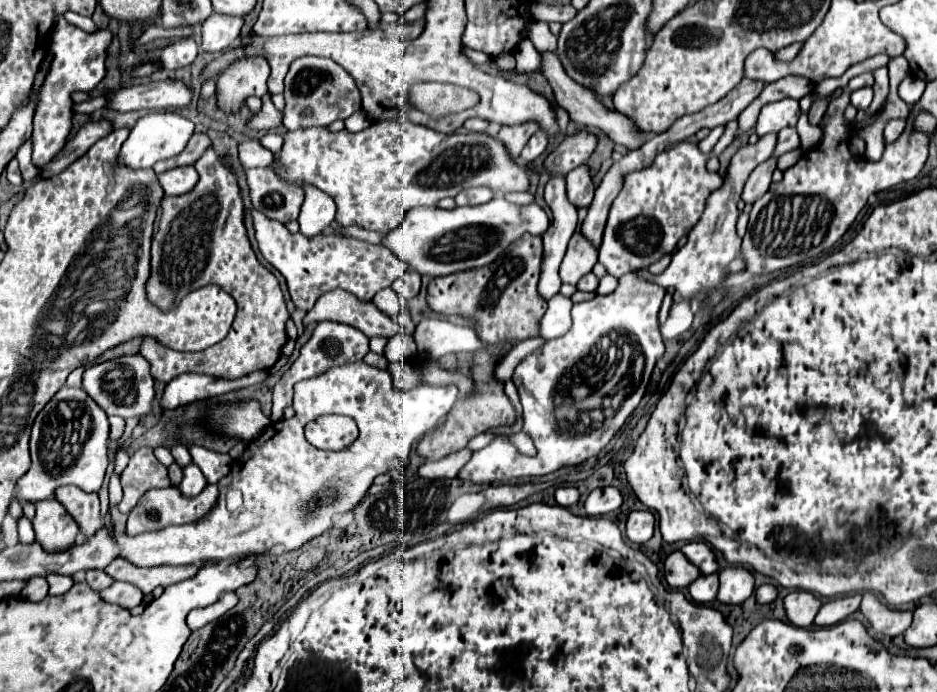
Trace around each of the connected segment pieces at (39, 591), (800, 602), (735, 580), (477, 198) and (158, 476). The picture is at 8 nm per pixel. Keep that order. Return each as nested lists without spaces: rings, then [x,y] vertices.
[[[44,577],[28,579],[28,583],[22,591],[22,597],[28,599],[28,601],[42,601],[46,595],[48,595],[48,583],[46,583]]]
[[[792,591],[784,597],[784,607],[792,625],[810,627],[822,603],[808,591]]]
[[[726,567],[720,573],[720,603],[744,603],[754,591],[754,575],[746,567]]]
[[[476,187],[476,189],[466,189],[466,191],[458,193],[454,201],[456,201],[456,205],[482,205],[482,203],[490,201],[492,197],[494,197],[494,193],[490,189]]]
[[[140,447],[132,457],[128,467],[120,475],[124,497],[118,505],[120,513],[130,513],[138,499],[154,487],[170,487],[168,469],[154,457],[152,447]]]

